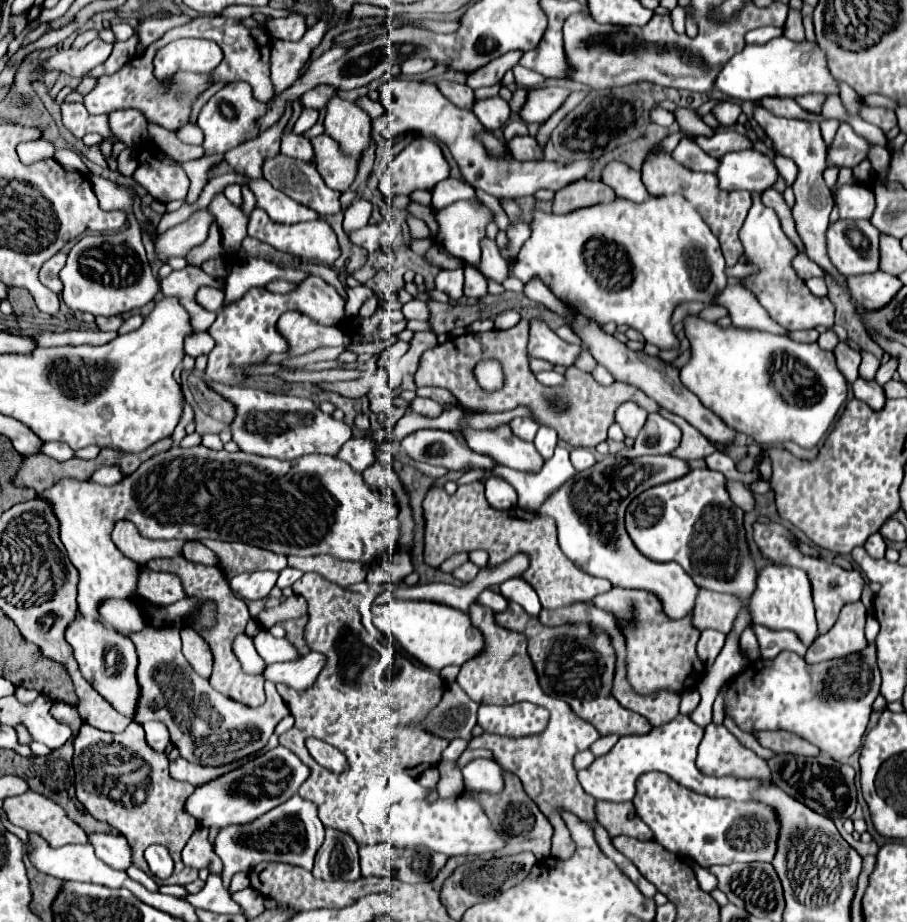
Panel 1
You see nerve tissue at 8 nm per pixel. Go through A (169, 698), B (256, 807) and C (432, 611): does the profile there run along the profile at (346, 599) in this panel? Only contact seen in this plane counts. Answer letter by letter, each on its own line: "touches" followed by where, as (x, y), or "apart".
A: touches (282, 699)
B: touches (300, 761)
C: touches (431, 668)

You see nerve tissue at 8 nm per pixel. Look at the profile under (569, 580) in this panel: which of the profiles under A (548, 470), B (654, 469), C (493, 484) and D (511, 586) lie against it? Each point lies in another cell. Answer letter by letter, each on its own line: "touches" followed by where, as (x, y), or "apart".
A: touches (470, 482)
B: touches (566, 555)
C: touches (488, 500)
D: touches (534, 589)

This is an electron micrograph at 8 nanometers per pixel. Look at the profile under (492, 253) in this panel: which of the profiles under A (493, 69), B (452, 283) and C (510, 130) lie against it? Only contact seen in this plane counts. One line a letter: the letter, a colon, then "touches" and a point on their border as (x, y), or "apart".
A: apart
B: apart
C: apart

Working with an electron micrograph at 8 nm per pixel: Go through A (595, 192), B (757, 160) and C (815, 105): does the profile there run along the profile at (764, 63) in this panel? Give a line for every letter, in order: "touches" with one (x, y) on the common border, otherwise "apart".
A: apart
B: apart
C: touches (809, 93)

